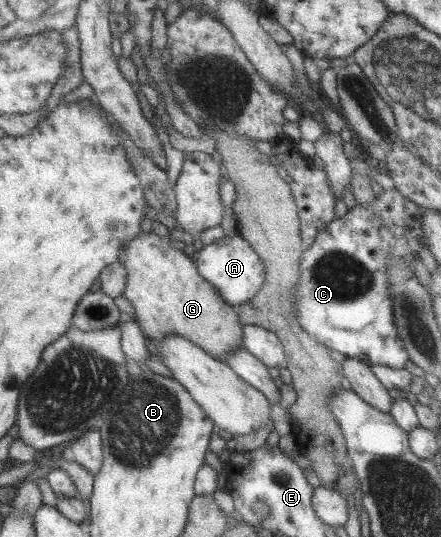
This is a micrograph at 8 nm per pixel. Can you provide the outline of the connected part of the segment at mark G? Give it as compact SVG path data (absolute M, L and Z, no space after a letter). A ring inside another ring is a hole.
M142 231L138 238L126 243L126 251L120 260L128 268L128 285L123 297L133 305L138 321L148 337L162 343L168 335L182 335L220 360L226 360L230 351L245 346L246 326L242 324L240 310L226 302L220 289L202 276L195 257L188 256L182 249L173 248L167 239L152 231Z

